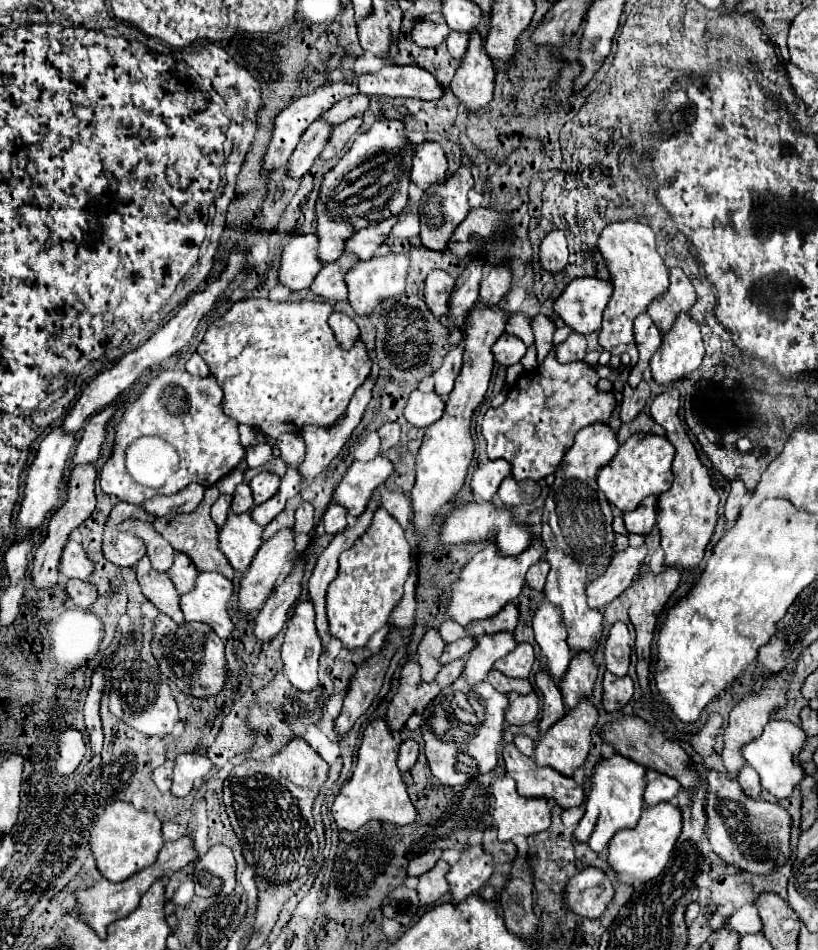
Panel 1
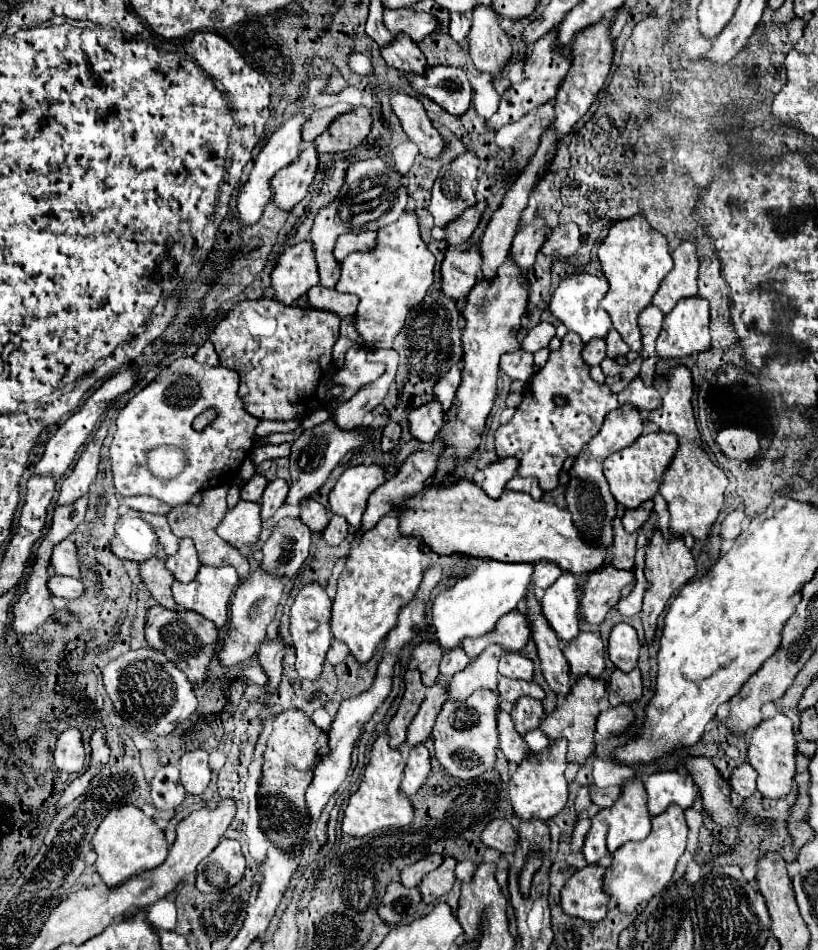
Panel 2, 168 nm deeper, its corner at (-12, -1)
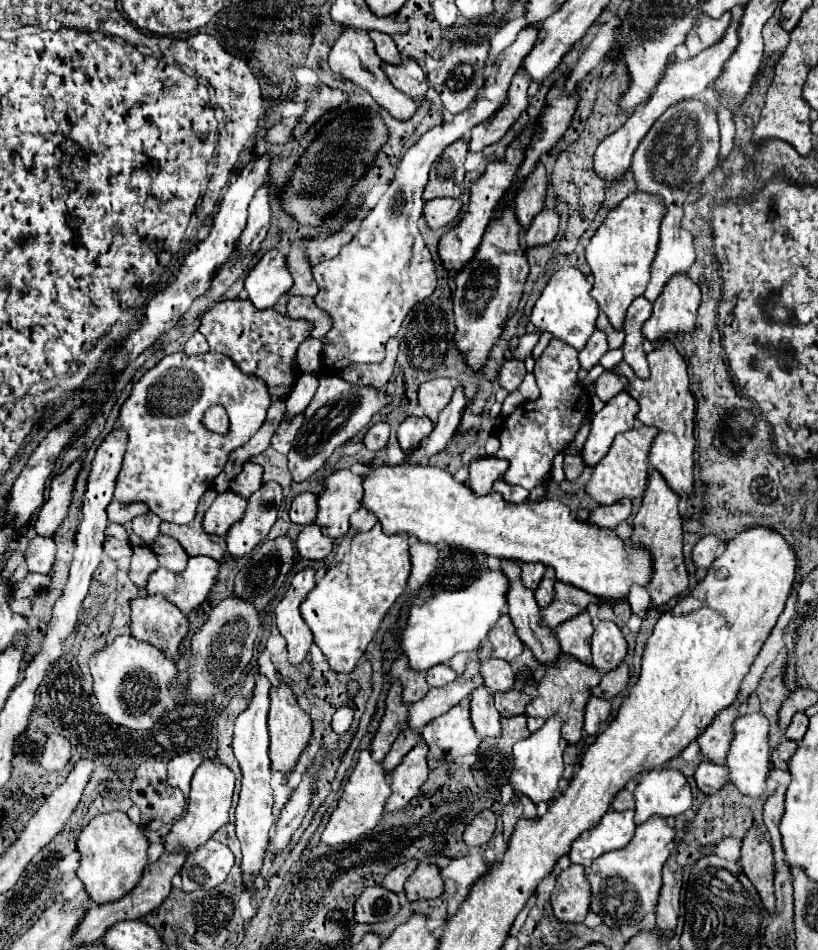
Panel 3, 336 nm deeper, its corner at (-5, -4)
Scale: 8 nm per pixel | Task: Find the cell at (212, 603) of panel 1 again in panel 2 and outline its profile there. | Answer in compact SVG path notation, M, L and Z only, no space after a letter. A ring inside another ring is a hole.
M201 565L197 577L191 583L173 581L173 599L181 609L191 609L213 621L219 629L227 619L227 601L237 587L239 577L233 567L209 567Z

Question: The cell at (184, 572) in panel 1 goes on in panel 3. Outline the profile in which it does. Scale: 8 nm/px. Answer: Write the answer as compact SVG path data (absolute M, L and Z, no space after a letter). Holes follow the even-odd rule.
M158 536L158 540L152 544L152 550L154 550L160 566L168 568L172 572L182 572L188 564L188 554L170 536Z

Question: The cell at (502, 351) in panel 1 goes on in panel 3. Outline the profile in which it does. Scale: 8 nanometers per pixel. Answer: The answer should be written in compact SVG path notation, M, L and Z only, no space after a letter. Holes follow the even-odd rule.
M512 358L512 360L506 360L506 362L502 364L498 380L500 380L500 386L502 386L502 388L506 388L508 392L514 392L514 390L522 384L524 376L526 376L524 362Z

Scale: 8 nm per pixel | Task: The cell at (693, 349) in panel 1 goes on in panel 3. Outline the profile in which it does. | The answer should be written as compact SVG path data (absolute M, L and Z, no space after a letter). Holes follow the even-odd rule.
M684 274L674 276L654 302L652 316L642 334L650 342L666 340L670 334L692 334L700 306L700 288Z

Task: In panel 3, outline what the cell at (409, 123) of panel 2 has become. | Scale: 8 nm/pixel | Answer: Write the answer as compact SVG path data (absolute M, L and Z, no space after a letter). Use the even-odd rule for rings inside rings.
M346 28L340 38L336 40L336 44L332 46L330 50L330 68L338 74L342 74L346 80L354 82L356 86L362 86L364 90L368 90L372 94L372 98L382 106L386 108L396 120L410 120L418 106L414 100L408 100L408 96L404 96L404 92L400 92L398 88L392 86L392 82L388 80L388 76L384 76L384 70L382 70L382 60L376 56L376 50L372 46L372 40L364 34L364 32L356 32L354 28Z

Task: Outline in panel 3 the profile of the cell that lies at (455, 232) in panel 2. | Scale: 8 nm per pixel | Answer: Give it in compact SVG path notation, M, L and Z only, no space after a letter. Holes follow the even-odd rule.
M438 198L438 200L430 200L424 204L424 218L432 230L442 230L458 218L460 210L462 210L460 200Z

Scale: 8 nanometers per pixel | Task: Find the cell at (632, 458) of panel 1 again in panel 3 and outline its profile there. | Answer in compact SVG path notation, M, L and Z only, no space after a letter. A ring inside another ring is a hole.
M640 426L618 434L610 452L596 464L590 482L586 484L586 492L598 504L616 504L622 498L642 498L644 488L648 482L648 452L652 448L652 438L656 438L658 428L654 426Z

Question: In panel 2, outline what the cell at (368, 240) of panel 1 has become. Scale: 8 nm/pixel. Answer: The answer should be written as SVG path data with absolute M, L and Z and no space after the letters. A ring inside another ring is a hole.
M361 231L361 233L341 235L335 243L333 255L335 255L337 261L341 261L341 257L347 257L347 253L371 249L371 245L375 245L375 237L377 237L375 231Z

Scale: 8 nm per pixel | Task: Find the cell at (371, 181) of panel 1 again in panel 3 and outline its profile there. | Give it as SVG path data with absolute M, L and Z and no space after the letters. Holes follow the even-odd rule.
M304 240L292 242L286 264L294 276L294 288L290 290L290 294L316 296L318 288L316 288L316 282L312 280L312 266L308 264L308 258L304 256Z

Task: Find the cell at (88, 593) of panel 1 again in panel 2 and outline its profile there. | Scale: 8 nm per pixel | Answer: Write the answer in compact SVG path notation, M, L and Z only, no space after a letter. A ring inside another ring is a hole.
M51 575L47 581L49 593L55 597L63 597L63 599L75 599L81 597L85 593L83 583L79 579L73 577L61 577L61 575Z

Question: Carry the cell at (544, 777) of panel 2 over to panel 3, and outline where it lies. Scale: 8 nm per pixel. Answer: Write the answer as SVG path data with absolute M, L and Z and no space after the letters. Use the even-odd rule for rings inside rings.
M552 716L546 720L546 724L526 740L520 740L514 744L514 768L510 774L510 784L514 794L528 796L534 804L550 802L558 794L558 782L564 772L562 764L562 752L566 744L560 738L560 718Z

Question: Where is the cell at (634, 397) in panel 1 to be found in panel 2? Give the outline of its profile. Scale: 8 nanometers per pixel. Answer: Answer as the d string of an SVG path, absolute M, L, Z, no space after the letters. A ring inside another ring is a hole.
M635 377L619 395L617 395L619 403L631 403L635 405L639 411L649 411L649 409L657 409L661 405L661 395L657 393L657 389L643 385L641 377Z

